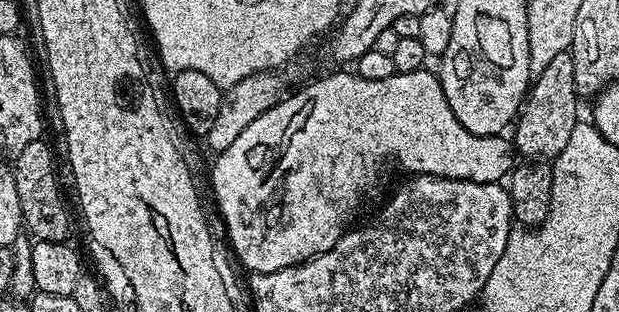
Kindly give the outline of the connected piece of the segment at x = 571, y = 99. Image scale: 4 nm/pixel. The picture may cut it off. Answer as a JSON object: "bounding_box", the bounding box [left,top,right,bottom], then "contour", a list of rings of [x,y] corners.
{"bounding_box":[511,51,579,161],"contour":[[[569,51],[559,53],[547,64],[547,69],[532,80],[524,104],[515,120],[517,132],[511,135],[518,156],[529,161],[552,161],[571,137],[571,129],[579,121],[577,115],[579,96],[575,89],[575,65]]]}

